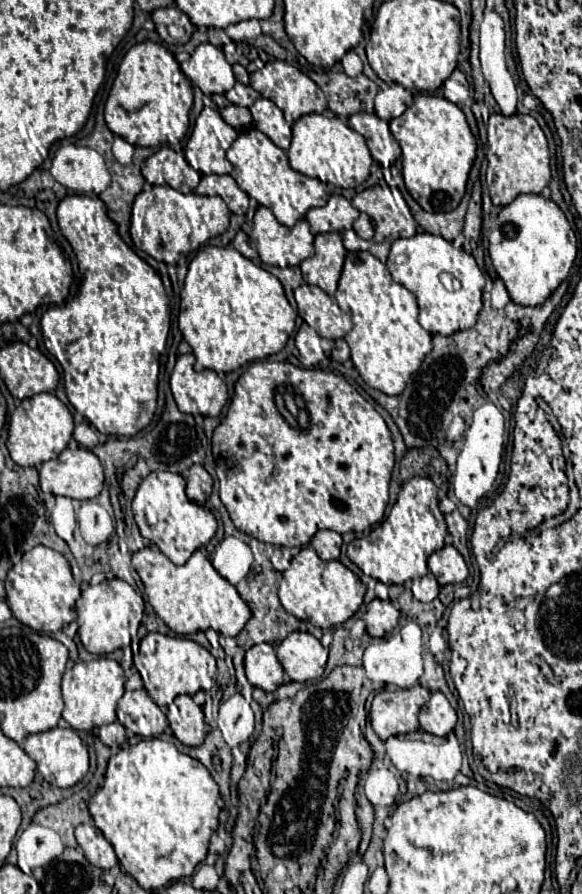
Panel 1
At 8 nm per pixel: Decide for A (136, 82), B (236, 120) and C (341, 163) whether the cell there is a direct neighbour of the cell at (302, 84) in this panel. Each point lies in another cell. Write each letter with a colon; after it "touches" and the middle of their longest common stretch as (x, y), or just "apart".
A: apart
B: apart
C: touches (307, 113)

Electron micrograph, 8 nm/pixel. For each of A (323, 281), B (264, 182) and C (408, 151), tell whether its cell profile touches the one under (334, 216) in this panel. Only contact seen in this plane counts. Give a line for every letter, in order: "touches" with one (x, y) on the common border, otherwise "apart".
A: touches (328, 232)
B: touches (317, 206)
C: apart

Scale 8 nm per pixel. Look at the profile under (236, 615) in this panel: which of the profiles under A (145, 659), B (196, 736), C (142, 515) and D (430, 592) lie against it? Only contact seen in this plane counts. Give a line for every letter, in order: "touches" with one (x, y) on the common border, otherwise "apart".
A: touches (184, 635)
B: apart
C: touches (169, 558)
D: apart

